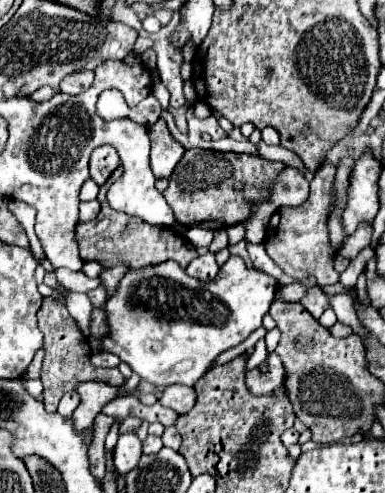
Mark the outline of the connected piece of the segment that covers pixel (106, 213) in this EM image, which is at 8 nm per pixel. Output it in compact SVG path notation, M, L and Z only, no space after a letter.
M118 167L114 171L114 177L110 177L98 193L98 201L102 205L98 217L88 223L78 223L76 225L76 241L78 241L78 251L82 261L102 261L106 267L114 267L120 263L132 265L132 269L142 269L146 265L158 265L162 261L176 261L182 265L182 269L198 255L196 249L180 235L174 233L170 227L158 227L158 225L148 225L140 221L138 217L126 215L122 211L116 211L108 205L106 201L106 191L108 187L122 175L122 169Z

